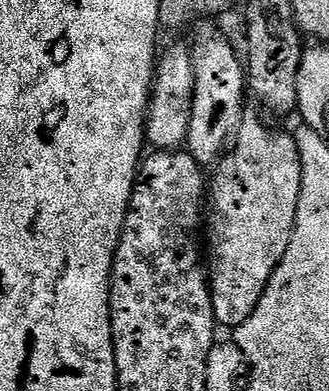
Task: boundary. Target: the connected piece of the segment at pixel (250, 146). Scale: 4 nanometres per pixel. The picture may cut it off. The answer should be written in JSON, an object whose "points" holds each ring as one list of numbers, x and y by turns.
{"points":[[250,115,233,138,232,148,217,162,214,171,214,181,212,177,208,185,208,280,215,322,219,326,227,325,227,330,233,331,256,311,256,303,260,303,280,259,284,259,284,251,288,251,300,203,302,160,298,145,289,132,277,133]]}

